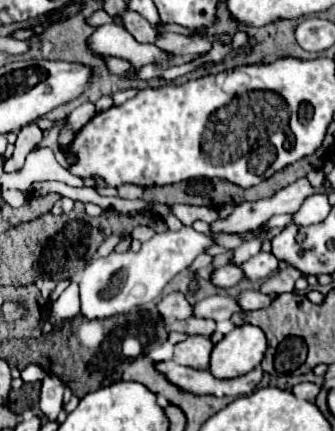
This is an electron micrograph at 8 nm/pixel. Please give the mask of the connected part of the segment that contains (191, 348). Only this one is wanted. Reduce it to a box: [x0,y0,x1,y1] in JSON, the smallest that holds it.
[173,336,213,370]

